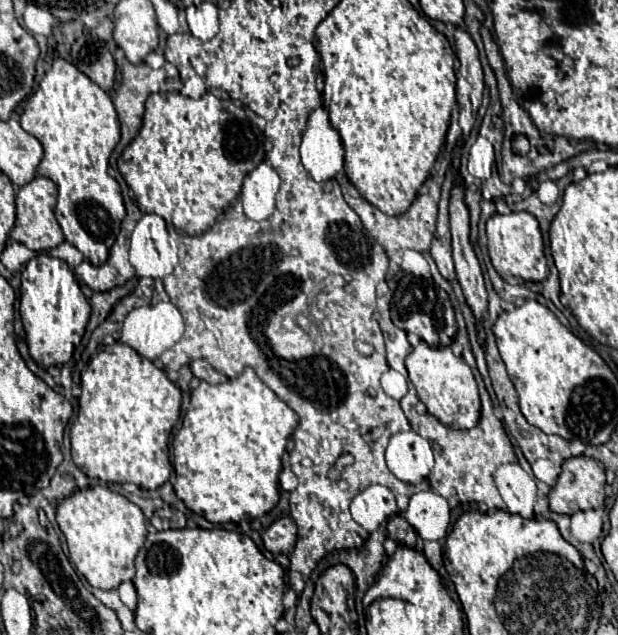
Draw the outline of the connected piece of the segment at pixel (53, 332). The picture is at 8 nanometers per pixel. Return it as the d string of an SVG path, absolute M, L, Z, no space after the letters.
M39 254L27 262L21 274L19 312L27 332L31 358L41 368L49 368L49 366L63 366L71 358L75 350L73 340L83 338L91 306L85 300L75 280L75 274L67 266L67 262L49 254Z

